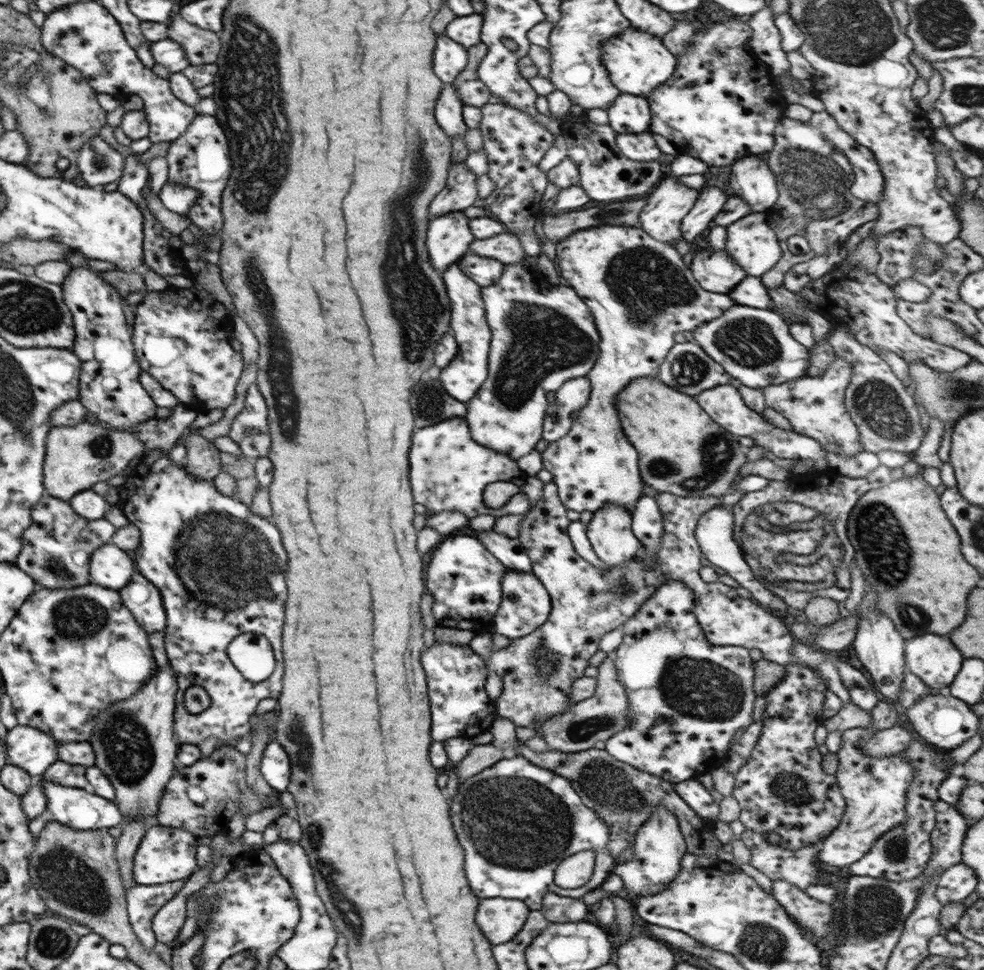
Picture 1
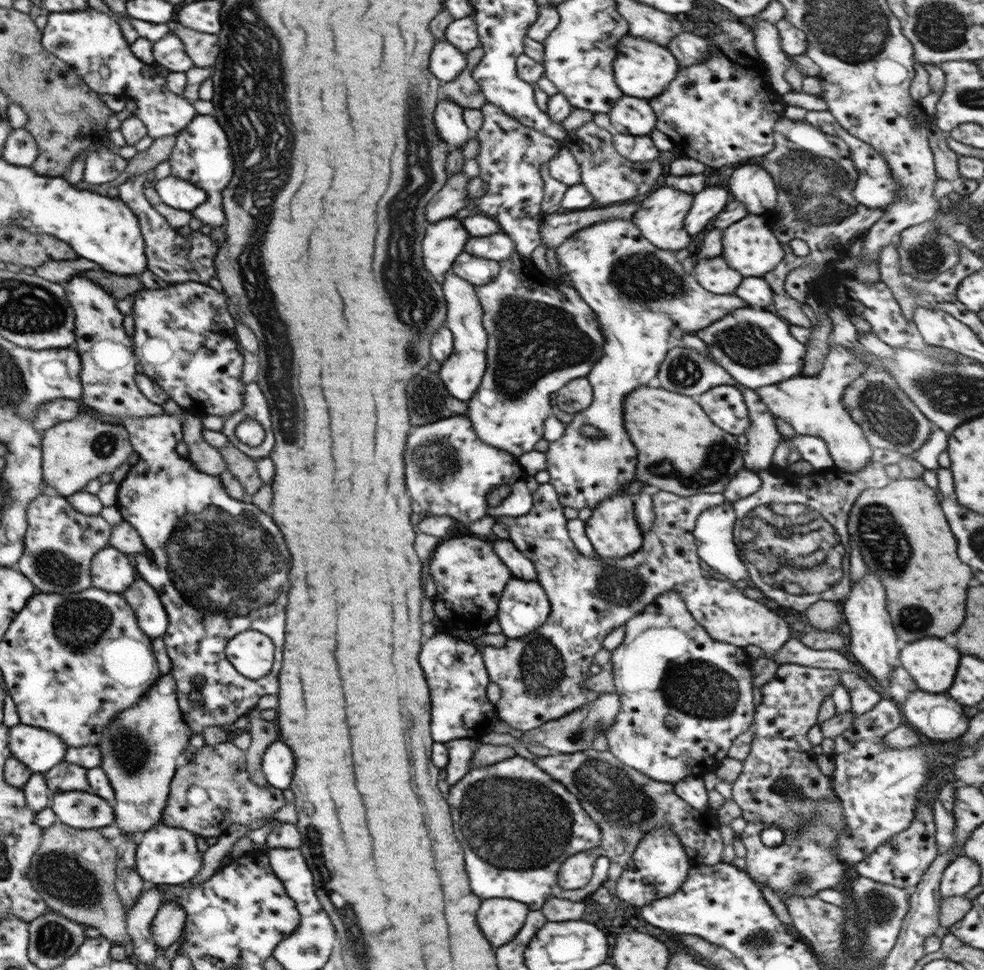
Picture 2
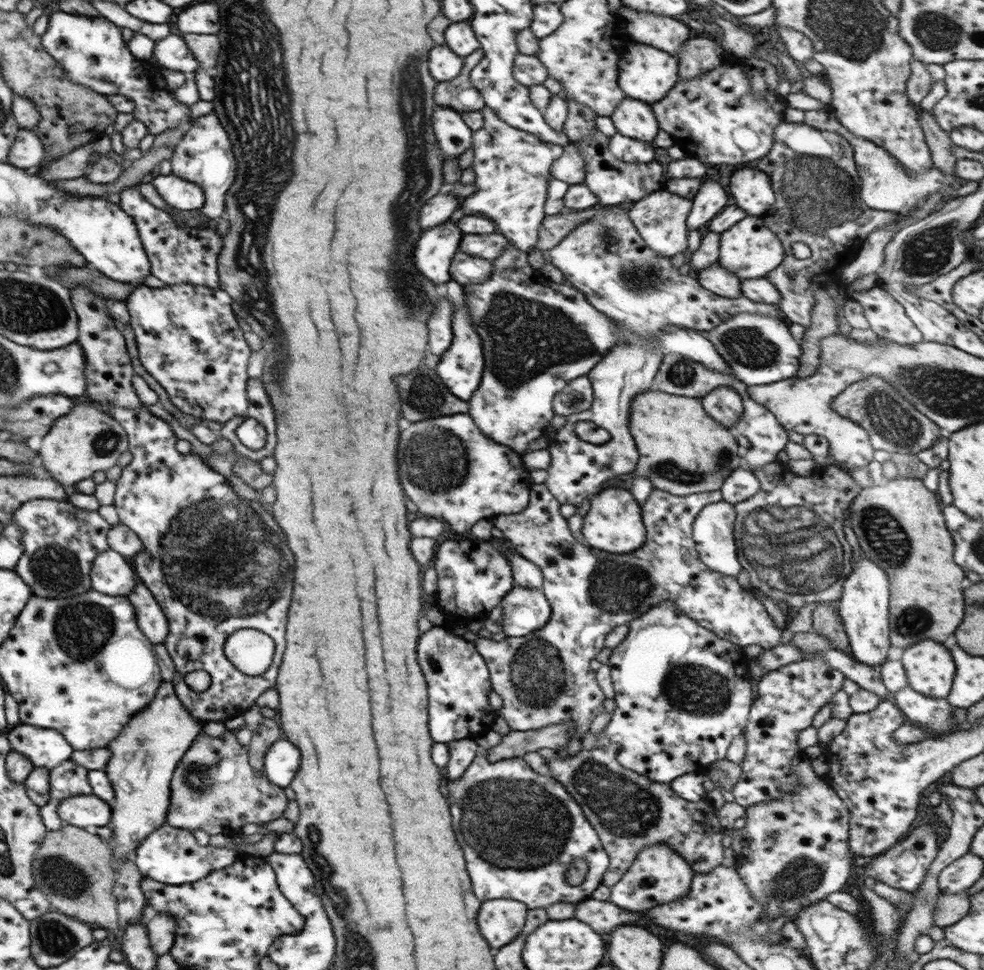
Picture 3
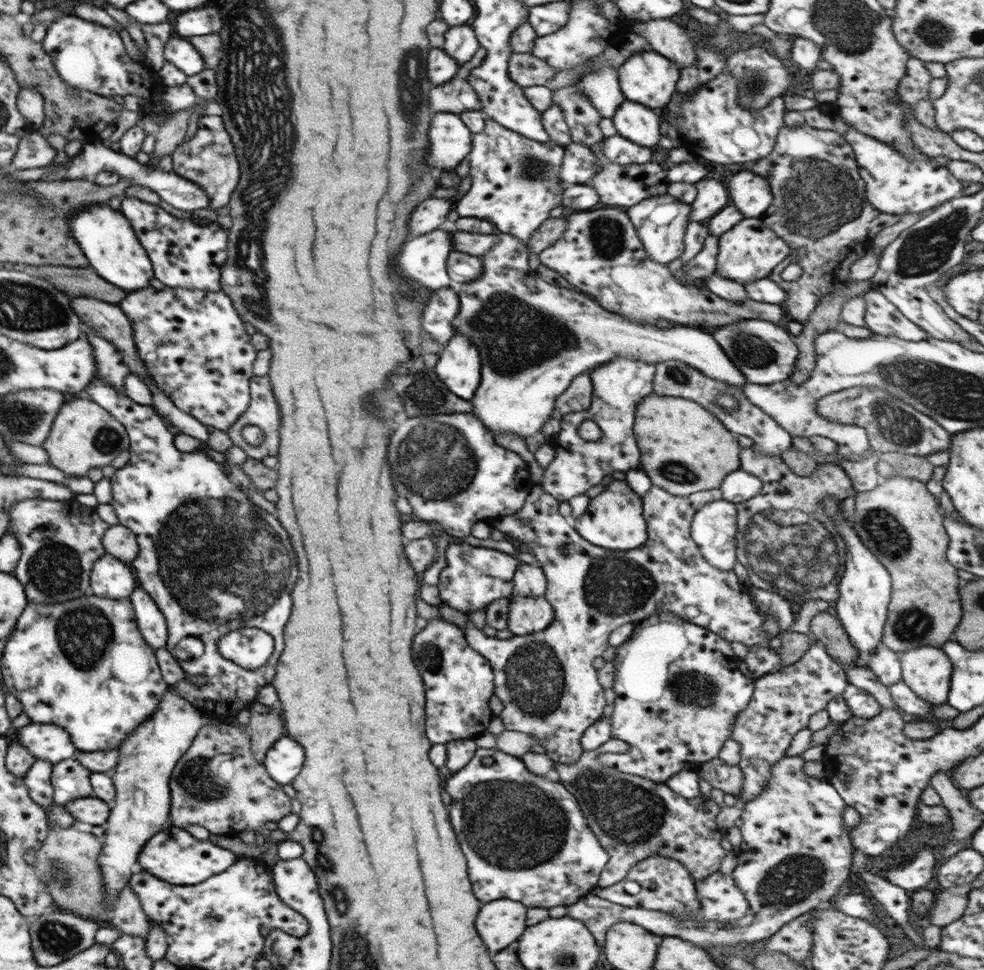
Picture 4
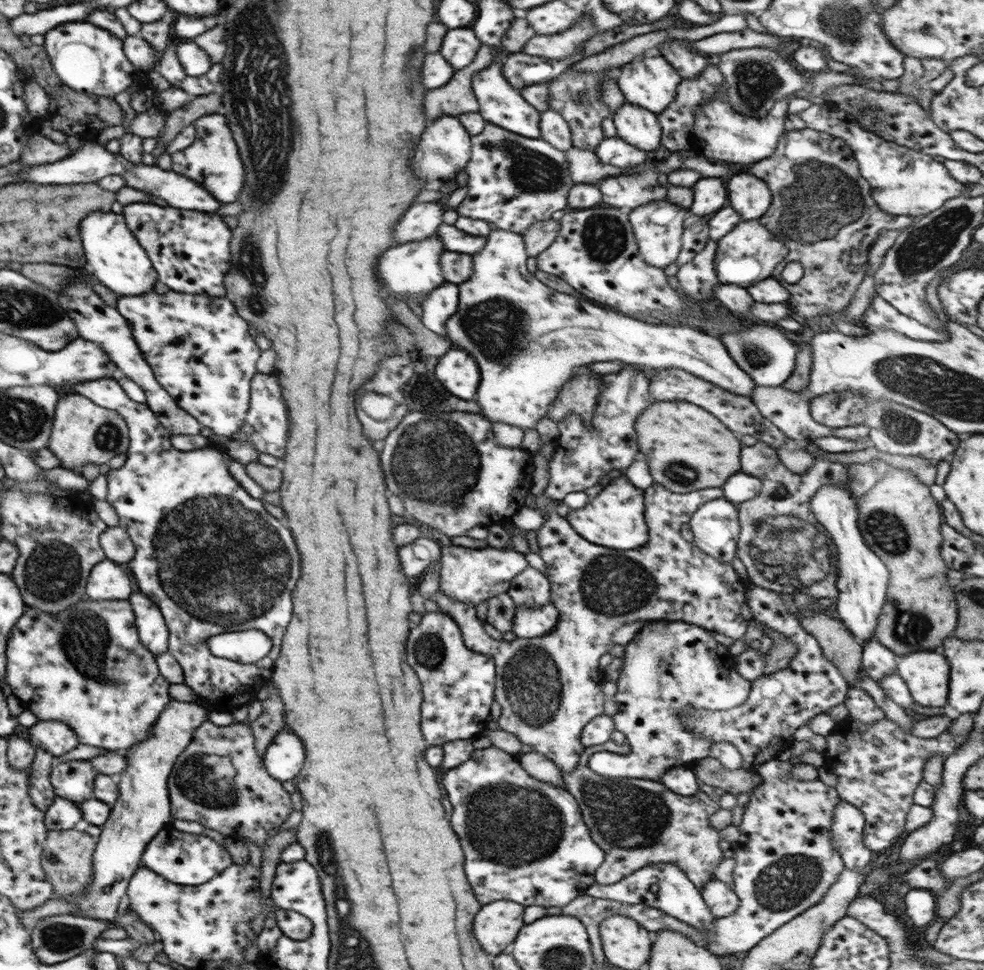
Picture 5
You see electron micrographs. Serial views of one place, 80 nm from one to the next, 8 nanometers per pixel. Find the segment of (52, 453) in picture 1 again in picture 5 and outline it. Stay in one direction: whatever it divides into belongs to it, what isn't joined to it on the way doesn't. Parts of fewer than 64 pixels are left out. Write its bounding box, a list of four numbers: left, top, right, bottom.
[48,393,128,471]

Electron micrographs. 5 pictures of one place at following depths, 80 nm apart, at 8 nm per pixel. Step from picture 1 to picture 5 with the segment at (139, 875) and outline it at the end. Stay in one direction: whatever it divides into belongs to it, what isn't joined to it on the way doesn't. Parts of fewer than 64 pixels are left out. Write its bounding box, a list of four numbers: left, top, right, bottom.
[140,822,232,886]

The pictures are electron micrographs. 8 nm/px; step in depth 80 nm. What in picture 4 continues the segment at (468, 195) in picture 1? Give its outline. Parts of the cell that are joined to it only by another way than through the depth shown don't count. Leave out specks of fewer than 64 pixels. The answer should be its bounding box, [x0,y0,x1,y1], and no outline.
[409,198,454,236]

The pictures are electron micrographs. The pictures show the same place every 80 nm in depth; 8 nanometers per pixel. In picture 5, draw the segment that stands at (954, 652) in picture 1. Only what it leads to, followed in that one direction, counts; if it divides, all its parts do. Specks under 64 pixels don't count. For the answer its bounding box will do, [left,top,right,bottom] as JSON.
[896,650,949,708]

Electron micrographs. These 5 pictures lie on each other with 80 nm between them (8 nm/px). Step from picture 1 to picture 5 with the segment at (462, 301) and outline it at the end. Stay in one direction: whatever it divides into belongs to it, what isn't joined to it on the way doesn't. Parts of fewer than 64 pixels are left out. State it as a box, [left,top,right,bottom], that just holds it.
[433,344,480,400]

